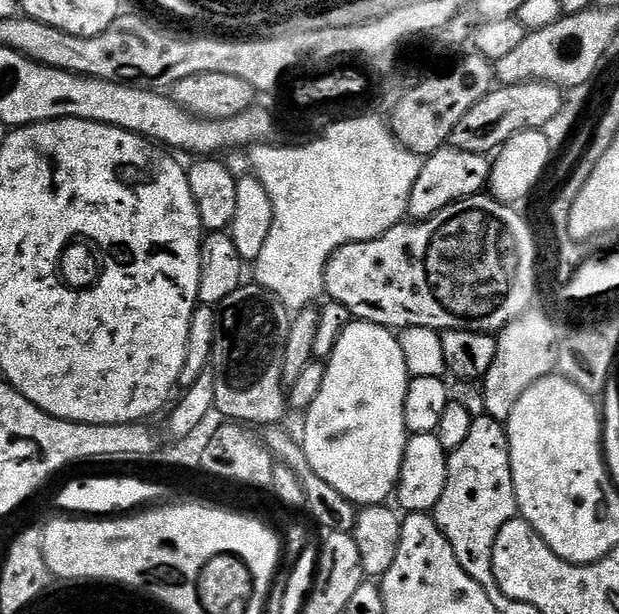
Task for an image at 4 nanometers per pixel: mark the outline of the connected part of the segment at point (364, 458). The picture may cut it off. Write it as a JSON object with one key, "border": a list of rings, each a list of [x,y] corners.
{"border":[[[351,320],[350,326],[342,332],[332,355],[325,362],[325,367],[326,374],[324,375],[324,383],[320,387],[320,395],[316,395],[316,399],[304,413],[306,422],[302,425],[302,437],[300,436],[304,455],[308,455],[308,463],[312,467],[312,471],[316,471],[316,475],[320,475],[320,479],[324,479],[324,483],[328,483],[328,487],[336,487],[336,491],[340,491],[340,495],[344,495],[355,505],[365,507],[389,502],[398,487],[400,467],[404,459],[404,447],[408,436],[404,423],[404,395],[408,395],[411,375],[404,363],[404,351],[400,351],[398,338],[391,330],[385,329],[382,325],[374,325],[371,321]]]}

